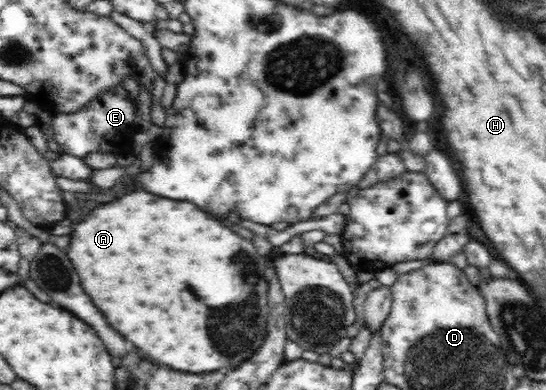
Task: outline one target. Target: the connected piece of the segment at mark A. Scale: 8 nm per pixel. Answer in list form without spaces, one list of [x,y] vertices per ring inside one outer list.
[[[134,192],[134,194],[118,198],[116,202],[94,208],[94,212],[90,212],[80,224],[74,226],[74,234],[72,234],[71,240],[68,256],[70,256],[74,268],[80,274],[84,290],[88,290],[88,294],[92,294],[92,298],[96,298],[96,306],[100,306],[100,310],[104,310],[104,316],[108,318],[108,322],[112,322],[112,326],[116,326],[116,330],[126,340],[130,340],[136,348],[146,352],[156,362],[162,362],[162,364],[166,364],[174,370],[192,372],[192,374],[202,372],[203,374],[204,372],[214,372],[214,370],[226,368],[226,366],[242,364],[263,343],[262,340],[266,336],[266,312],[260,310],[258,304],[262,308],[266,308],[268,298],[266,298],[266,288],[262,292],[258,292],[258,286],[260,286],[260,282],[262,284],[269,282],[268,278],[264,276],[266,274],[264,270],[268,266],[268,258],[260,256],[256,248],[252,246],[252,242],[244,240],[242,236],[238,236],[230,228],[222,226],[212,216],[208,216],[206,212],[196,208],[192,202],[178,202],[178,200],[170,200],[170,198],[160,198],[160,196],[154,196],[150,192]]]

